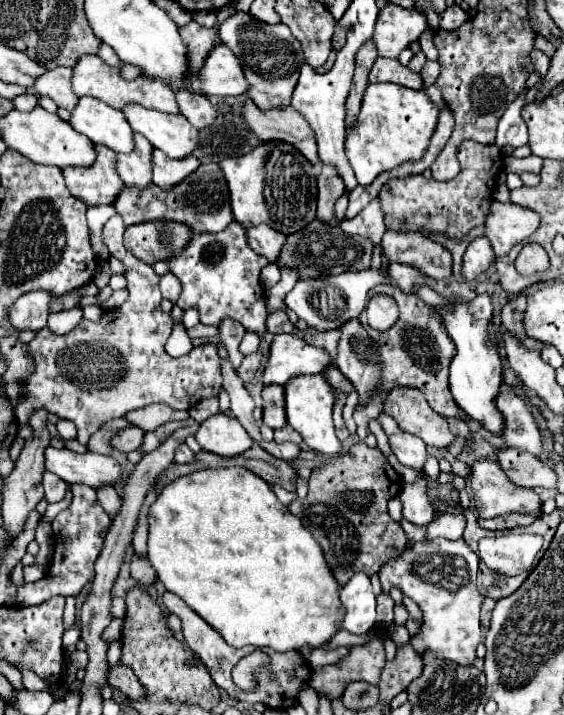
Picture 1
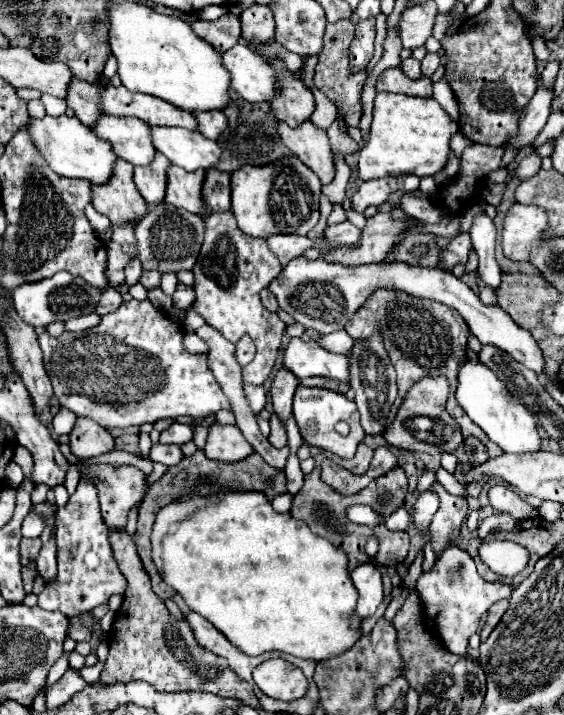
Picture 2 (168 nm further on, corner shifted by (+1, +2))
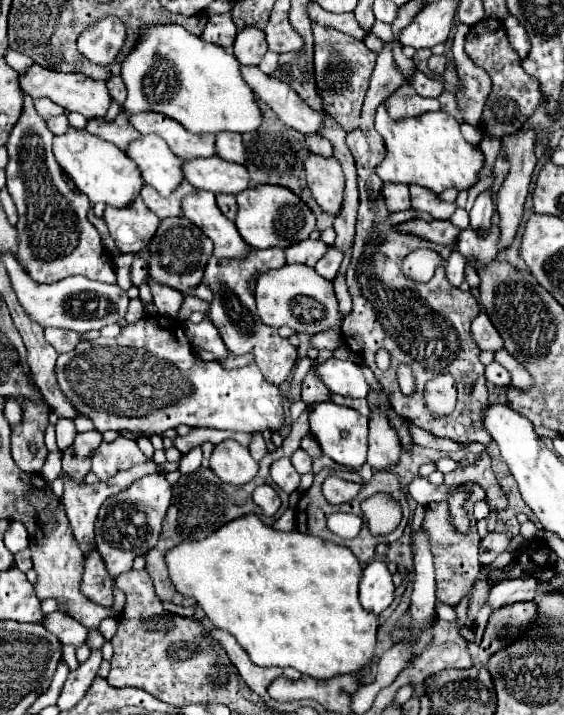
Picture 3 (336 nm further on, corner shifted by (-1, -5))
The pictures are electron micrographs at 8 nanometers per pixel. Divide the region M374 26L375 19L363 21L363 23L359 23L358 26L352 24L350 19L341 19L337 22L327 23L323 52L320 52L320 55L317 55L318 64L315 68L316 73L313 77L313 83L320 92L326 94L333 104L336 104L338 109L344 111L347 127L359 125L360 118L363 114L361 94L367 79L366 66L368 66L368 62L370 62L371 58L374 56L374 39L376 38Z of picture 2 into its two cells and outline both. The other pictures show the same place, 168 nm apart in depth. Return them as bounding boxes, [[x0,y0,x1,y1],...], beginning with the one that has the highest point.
[[313,19,367,127],[349,19,376,72]]

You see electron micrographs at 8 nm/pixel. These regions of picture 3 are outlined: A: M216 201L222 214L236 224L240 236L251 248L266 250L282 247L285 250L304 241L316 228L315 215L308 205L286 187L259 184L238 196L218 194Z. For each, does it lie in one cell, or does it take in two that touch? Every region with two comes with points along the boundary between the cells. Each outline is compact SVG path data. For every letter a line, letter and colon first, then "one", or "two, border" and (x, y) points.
A: two, border (236, 196), (236, 215), (234, 221)

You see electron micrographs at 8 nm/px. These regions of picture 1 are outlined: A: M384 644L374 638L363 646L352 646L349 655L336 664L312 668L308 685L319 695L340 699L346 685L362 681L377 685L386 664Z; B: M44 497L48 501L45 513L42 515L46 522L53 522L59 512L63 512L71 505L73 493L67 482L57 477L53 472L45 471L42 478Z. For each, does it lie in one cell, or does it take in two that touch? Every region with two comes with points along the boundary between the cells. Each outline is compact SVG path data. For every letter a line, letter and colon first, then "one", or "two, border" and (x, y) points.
A: one
B: two, border (68, 487), (62, 499), (48, 503)

